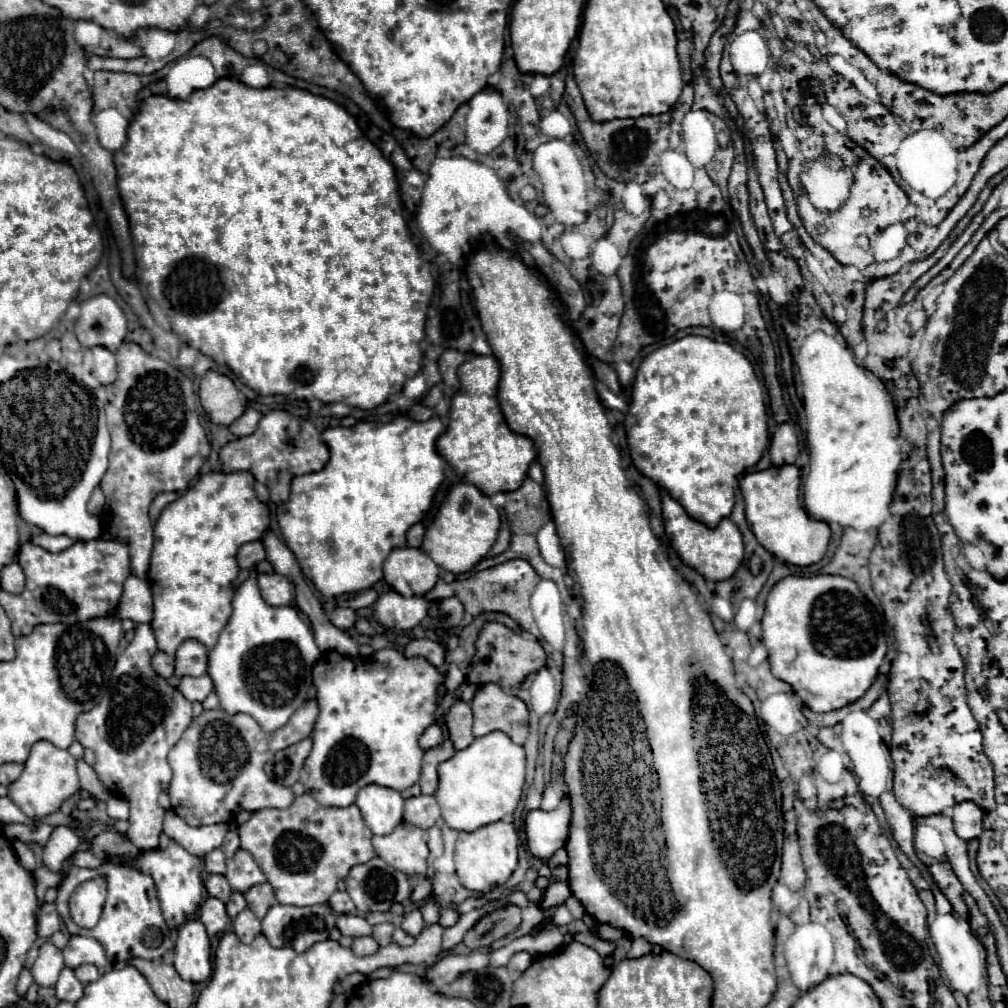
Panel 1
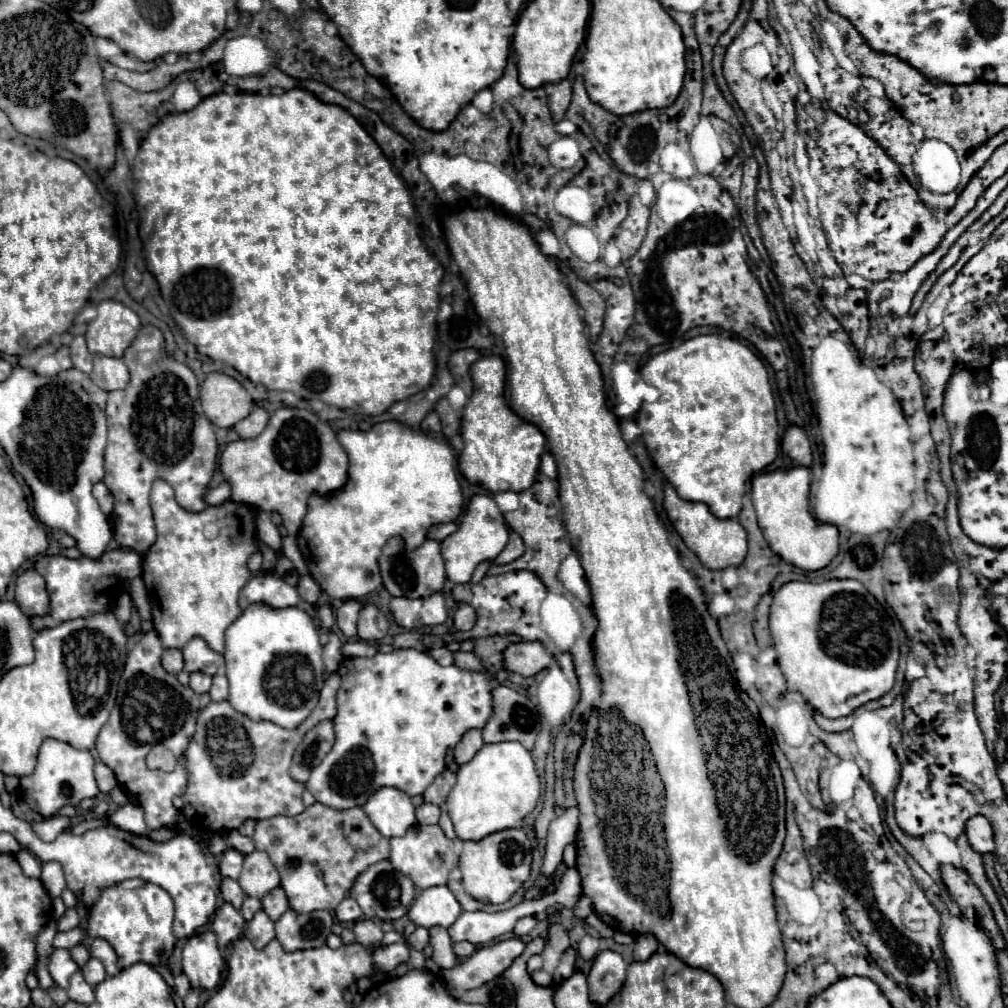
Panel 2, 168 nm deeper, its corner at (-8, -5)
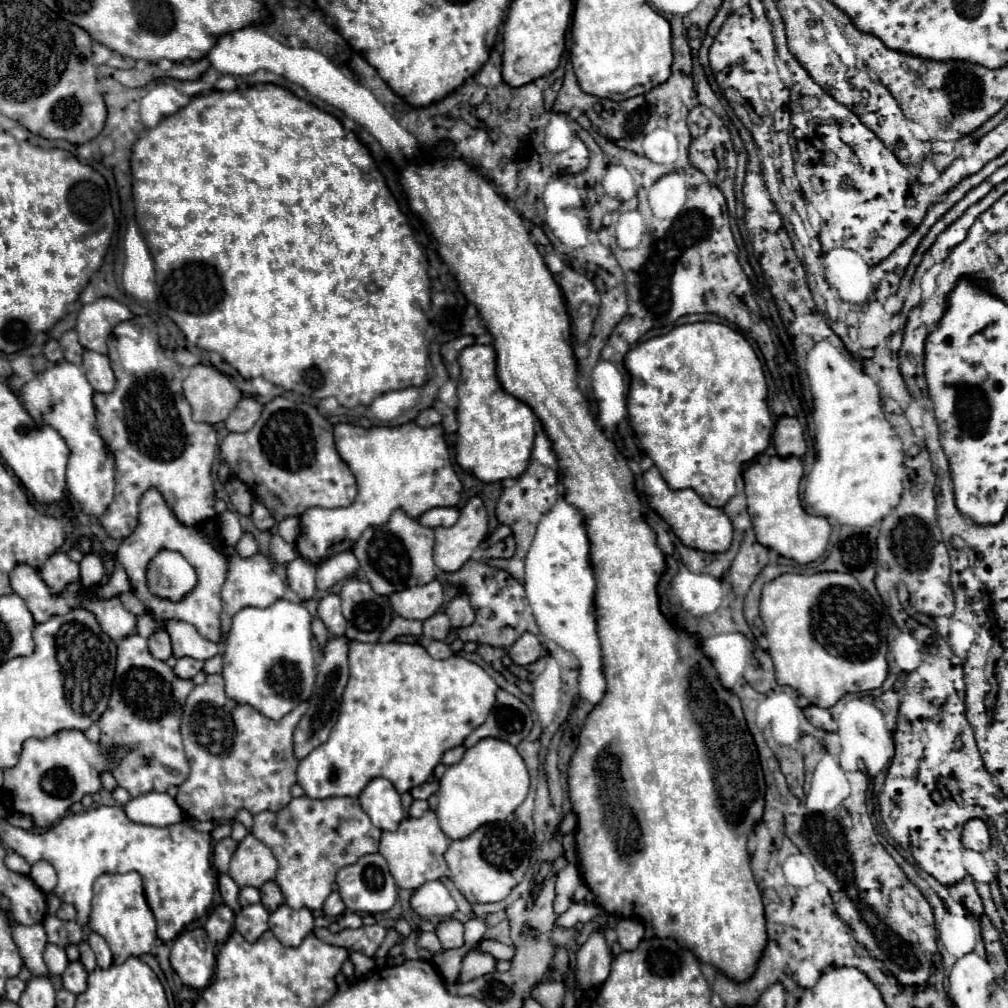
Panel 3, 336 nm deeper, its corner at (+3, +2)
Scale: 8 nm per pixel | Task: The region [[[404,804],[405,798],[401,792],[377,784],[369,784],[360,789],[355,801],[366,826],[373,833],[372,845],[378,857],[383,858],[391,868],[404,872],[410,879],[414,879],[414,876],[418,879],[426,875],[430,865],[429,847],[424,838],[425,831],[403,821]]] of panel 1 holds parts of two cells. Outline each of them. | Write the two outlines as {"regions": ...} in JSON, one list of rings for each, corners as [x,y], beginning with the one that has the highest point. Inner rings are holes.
{"regions":[[[[377,784],[360,789],[355,801],[373,835],[392,833],[403,822],[404,804],[401,792]]],[[[403,821],[387,835],[373,835],[372,845],[388,866],[404,872],[410,879],[426,875],[430,865],[425,831]]]]}

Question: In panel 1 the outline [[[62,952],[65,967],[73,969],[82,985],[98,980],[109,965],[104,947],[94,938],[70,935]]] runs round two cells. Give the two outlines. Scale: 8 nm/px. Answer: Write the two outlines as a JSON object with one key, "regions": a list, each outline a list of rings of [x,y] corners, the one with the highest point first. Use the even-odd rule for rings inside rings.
{"regions":[[[[70,935],[68,944],[62,949],[65,967],[74,969],[82,964],[93,964],[99,970],[107,970],[109,963],[104,947],[94,938]]],[[[82,964],[73,969],[74,975],[80,980],[82,985],[88,984],[90,982],[95,982],[100,978],[102,970],[99,970],[97,966],[93,964]]]]}

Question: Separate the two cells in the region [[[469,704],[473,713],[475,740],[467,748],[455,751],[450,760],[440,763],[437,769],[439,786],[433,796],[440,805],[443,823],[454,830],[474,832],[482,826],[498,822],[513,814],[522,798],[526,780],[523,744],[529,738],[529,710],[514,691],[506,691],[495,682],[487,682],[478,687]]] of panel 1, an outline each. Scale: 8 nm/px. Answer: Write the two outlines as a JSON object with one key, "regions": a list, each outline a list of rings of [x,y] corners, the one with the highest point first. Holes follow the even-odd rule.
{"regions":[[[[487,682],[478,687],[469,702],[473,713],[473,735],[484,737],[491,732],[499,731],[511,738],[517,745],[523,745],[529,738],[529,710],[514,691],[506,691],[499,683]]],[[[495,731],[484,737],[475,738],[467,748],[455,751],[450,760],[441,762],[437,769],[439,786],[433,796],[440,805],[442,822],[454,830],[474,832],[482,826],[498,822],[513,814],[522,798],[526,780],[524,757],[523,745],[517,745],[506,734]]]]}

